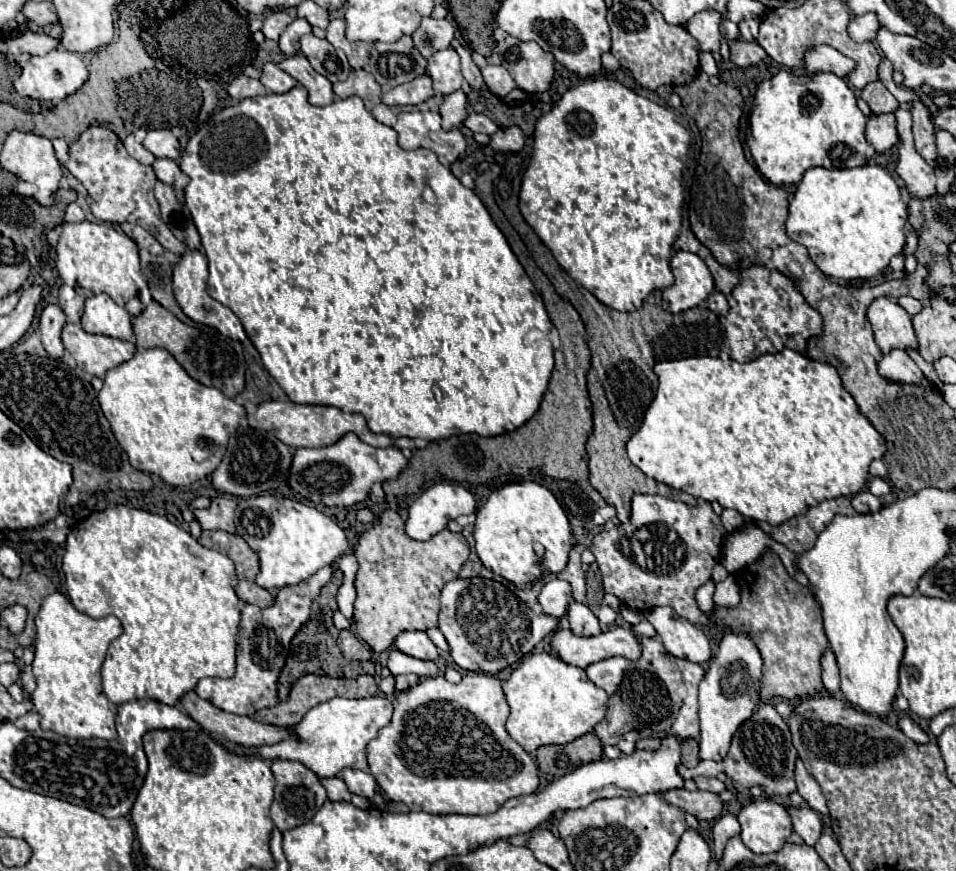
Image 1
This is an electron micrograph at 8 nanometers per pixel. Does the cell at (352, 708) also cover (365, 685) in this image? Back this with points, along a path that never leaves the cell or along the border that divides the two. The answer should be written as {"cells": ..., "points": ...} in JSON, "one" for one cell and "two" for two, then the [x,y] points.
{"cells":"two","points":[[292,726],[300,723],[313,707],[317,707],[317,705],[330,701],[335,697],[362,699],[374,697],[379,693]]}

